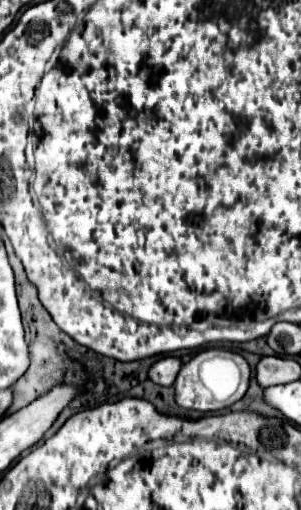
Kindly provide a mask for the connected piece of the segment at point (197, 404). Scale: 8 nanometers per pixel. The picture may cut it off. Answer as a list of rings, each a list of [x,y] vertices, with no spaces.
[[[209,348],[199,354],[195,354],[177,374],[177,380],[173,384],[175,388],[175,402],[177,406],[185,410],[197,410],[197,412],[215,412],[221,408],[229,408],[237,400],[243,398],[247,392],[251,378],[251,368],[235,352],[221,350],[221,348]]]

